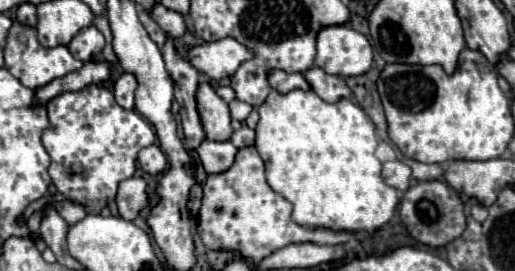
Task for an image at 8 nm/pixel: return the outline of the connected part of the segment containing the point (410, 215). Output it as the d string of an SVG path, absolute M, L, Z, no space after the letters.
M440 180L432 182L420 182L416 186L410 186L408 192L404 194L400 202L400 216L408 232L422 244L428 244L432 248L446 246L454 238L458 238L464 228L466 228L466 218L464 218L464 206L462 200L458 198L456 190Z

